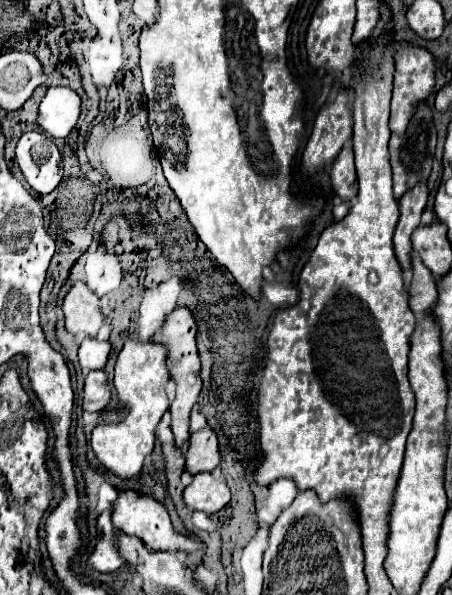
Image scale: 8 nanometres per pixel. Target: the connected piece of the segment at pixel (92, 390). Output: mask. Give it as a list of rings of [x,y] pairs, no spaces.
[[[94,370],[86,374],[84,380],[84,398],[82,398],[82,408],[86,412],[98,412],[110,402],[110,386],[106,380],[104,370]]]

